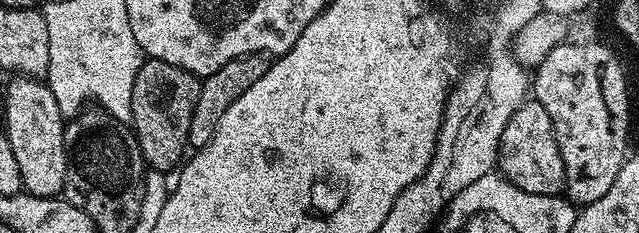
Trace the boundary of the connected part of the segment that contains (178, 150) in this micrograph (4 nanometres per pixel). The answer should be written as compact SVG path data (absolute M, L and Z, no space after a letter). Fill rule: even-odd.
M144 59L137 70L131 99L130 127L148 169L167 174L170 168L180 167L184 159L183 151L189 148L189 126L193 122L200 83L200 77L189 70L181 70L181 66L169 66L169 62L160 60Z

